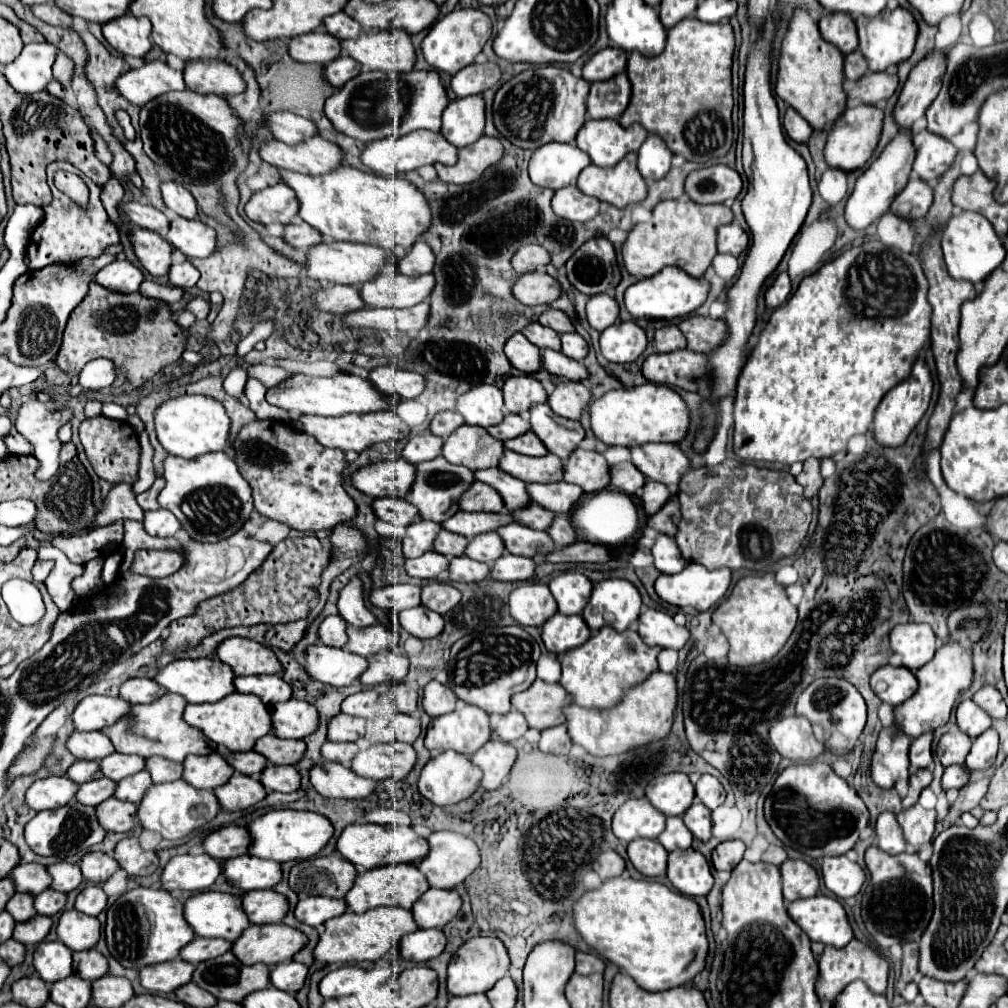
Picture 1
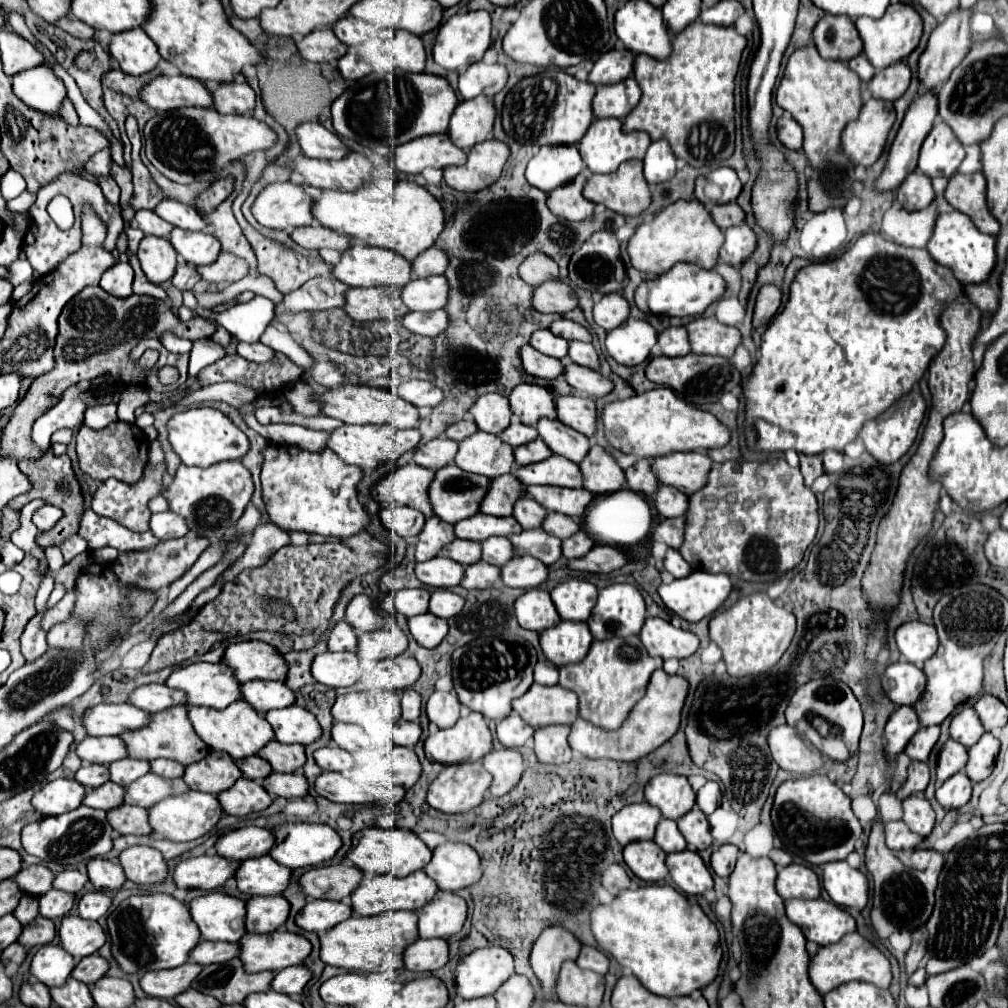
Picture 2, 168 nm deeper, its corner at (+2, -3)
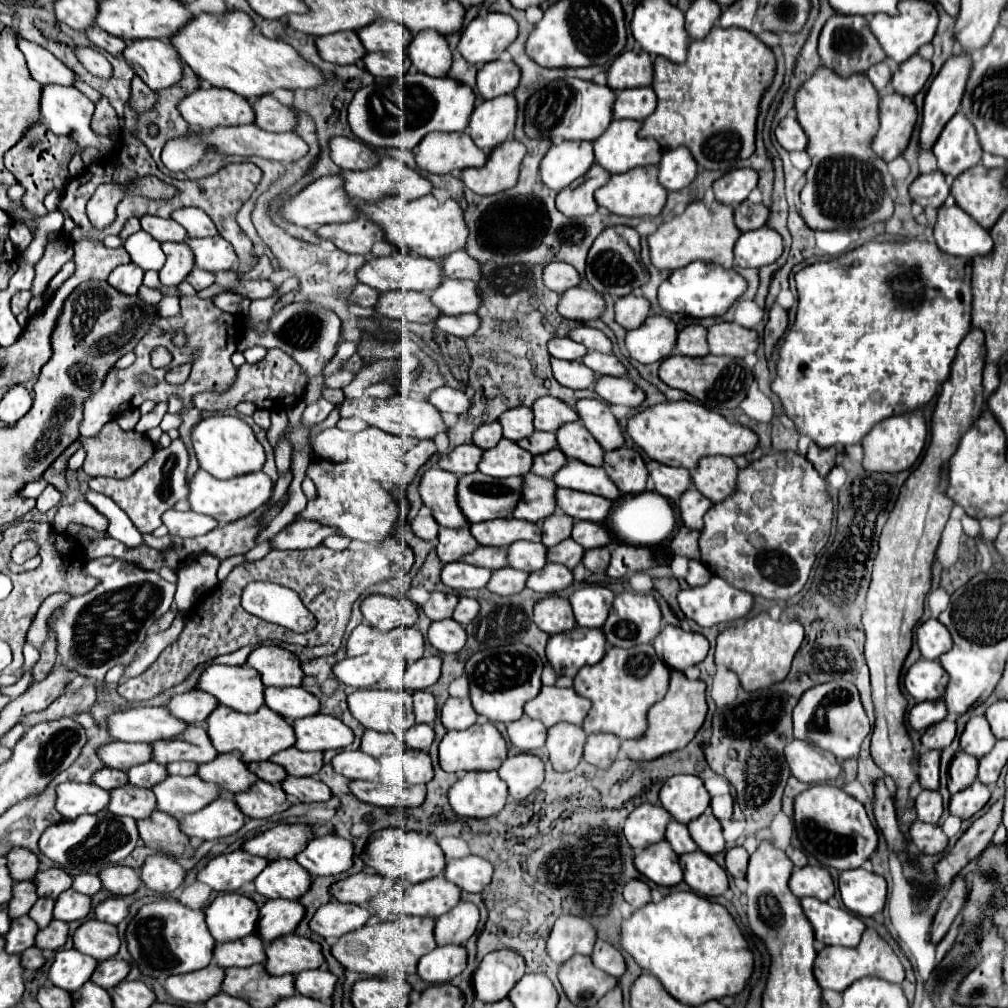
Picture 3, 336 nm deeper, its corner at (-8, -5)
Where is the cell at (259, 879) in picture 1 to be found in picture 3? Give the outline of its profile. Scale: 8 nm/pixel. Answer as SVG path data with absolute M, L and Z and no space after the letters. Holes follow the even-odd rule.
M281 858L269 862L267 868L253 880L253 884L265 898L297 900L309 890L311 876L307 870L301 870L295 860Z

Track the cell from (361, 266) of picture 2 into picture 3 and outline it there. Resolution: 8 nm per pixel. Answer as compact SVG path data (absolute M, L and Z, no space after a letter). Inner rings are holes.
M395 250L389 256L381 256L375 260L365 262L357 270L357 280L361 284L367 284L379 292L385 290L417 290L417 292L431 292L441 284L441 266L437 266L437 260L429 260L423 256L405 254L401 250Z

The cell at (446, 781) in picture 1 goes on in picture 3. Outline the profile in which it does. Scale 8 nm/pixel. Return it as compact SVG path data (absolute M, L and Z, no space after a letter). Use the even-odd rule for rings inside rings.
M495 770L467 772L447 792L455 814L465 818L489 818L507 802L507 786Z

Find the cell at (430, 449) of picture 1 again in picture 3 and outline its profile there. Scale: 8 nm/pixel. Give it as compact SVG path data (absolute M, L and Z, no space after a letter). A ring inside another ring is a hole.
M461 444L461 446L453 448L451 452L441 454L437 466L447 472L453 472L455 476L475 472L481 454L483 454L483 450L477 448L475 444Z

